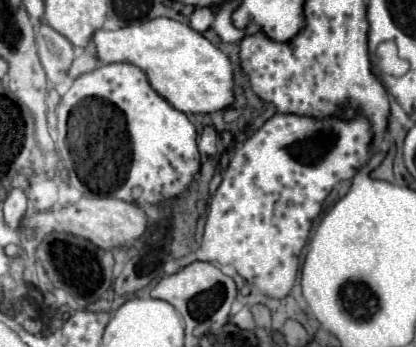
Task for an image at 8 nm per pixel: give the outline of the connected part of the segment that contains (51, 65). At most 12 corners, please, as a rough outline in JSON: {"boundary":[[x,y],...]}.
{"boundary":[[42,22],[36,32],[48,82],[62,84],[74,60],[70,40]]}

